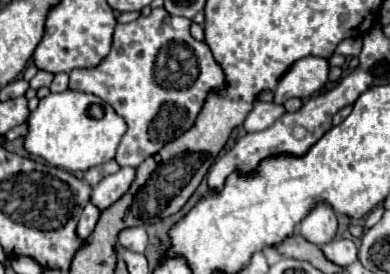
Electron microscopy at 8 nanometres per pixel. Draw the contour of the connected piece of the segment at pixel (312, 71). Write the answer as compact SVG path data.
M305 57L289 67L275 89L275 103L285 103L289 97L309 99L323 89L329 79L329 61L321 57Z

